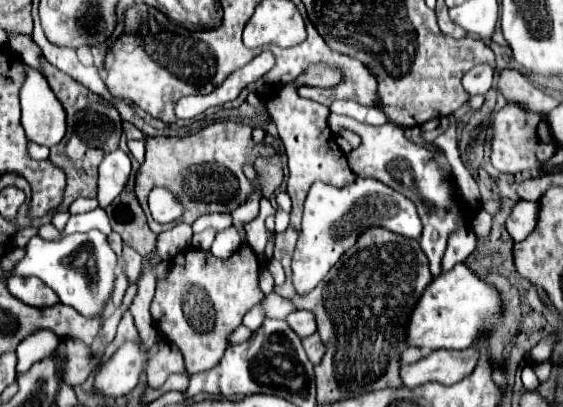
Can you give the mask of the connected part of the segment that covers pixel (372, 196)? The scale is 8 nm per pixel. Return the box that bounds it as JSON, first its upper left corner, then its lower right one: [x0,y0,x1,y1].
[292,177,422,295]

